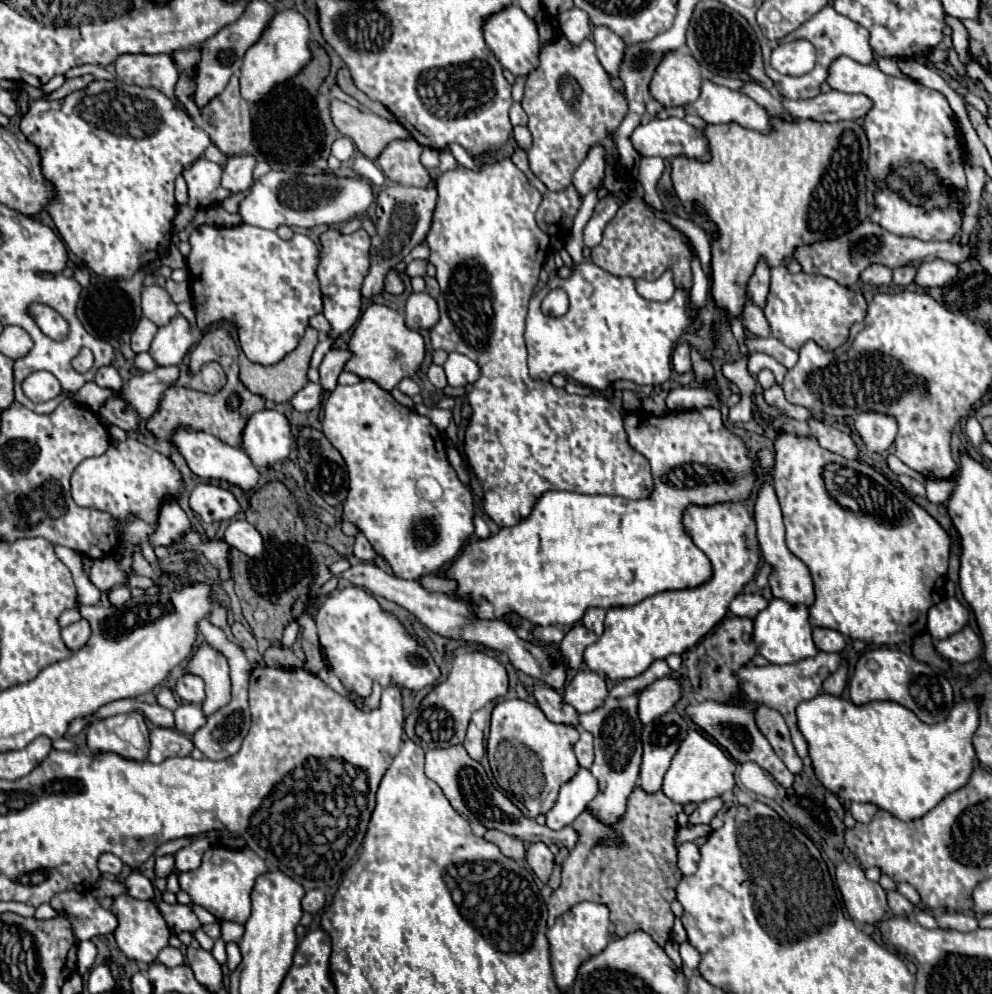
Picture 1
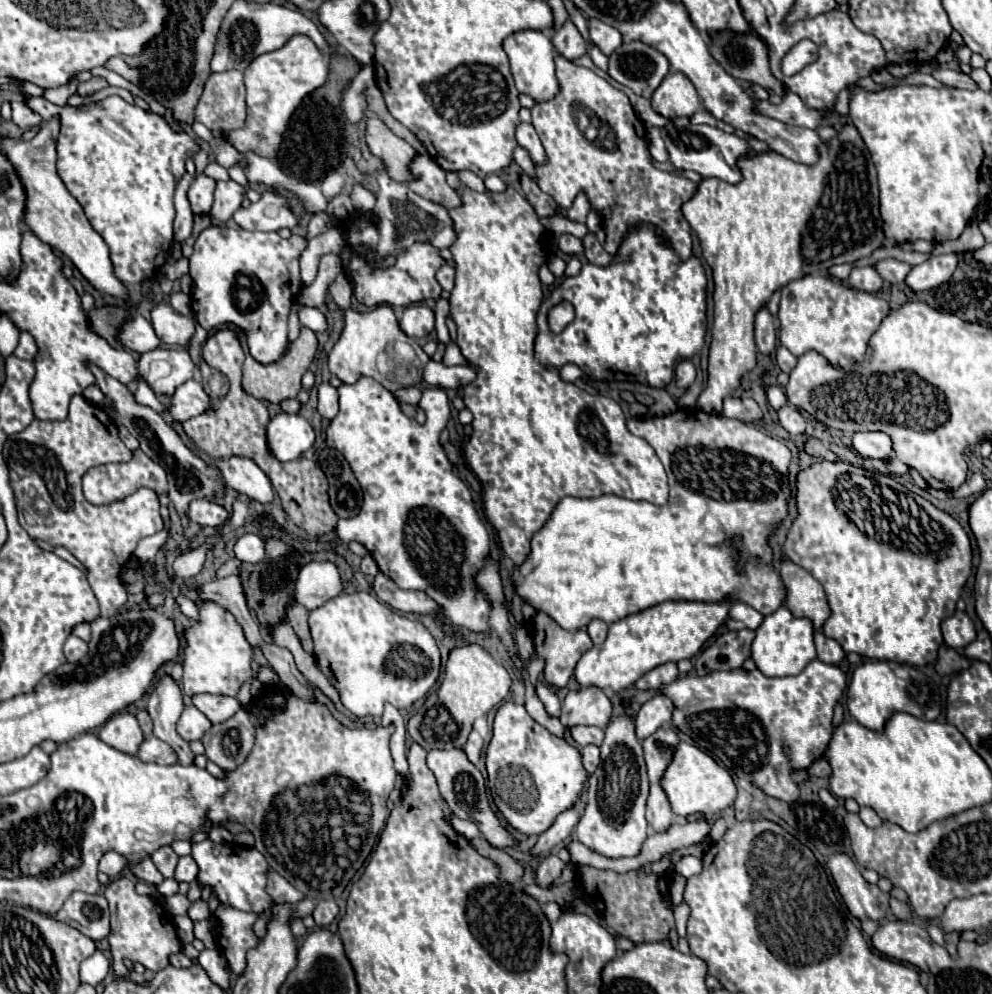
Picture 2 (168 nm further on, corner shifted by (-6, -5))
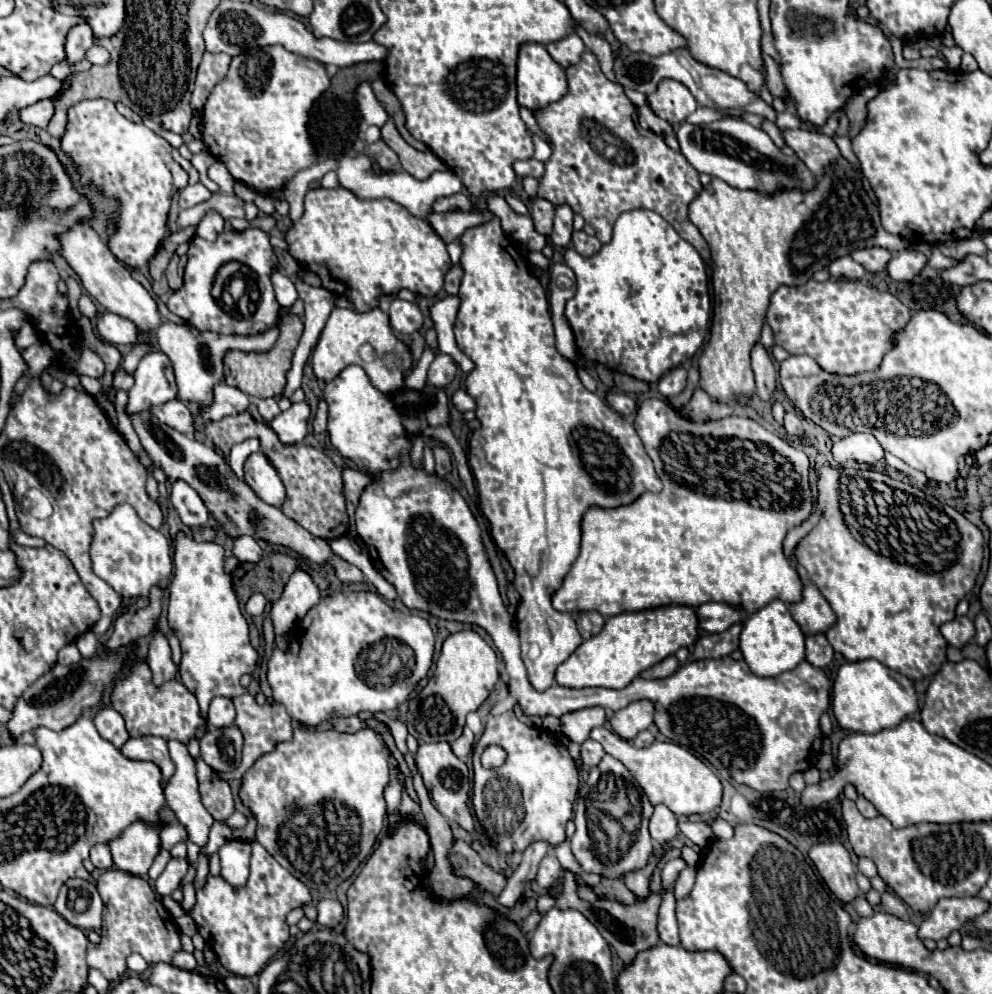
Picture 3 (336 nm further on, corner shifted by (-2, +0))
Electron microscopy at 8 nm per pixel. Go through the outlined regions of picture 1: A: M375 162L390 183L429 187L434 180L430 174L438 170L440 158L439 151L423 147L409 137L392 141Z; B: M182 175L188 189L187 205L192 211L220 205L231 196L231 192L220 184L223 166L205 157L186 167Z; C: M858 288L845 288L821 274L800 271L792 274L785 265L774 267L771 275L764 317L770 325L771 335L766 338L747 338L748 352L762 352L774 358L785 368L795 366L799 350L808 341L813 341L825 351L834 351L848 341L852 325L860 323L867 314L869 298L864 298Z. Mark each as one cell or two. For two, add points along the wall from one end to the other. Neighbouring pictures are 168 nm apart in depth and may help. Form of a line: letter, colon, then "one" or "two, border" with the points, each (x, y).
A: two, border (423, 147), (420, 161), (424, 166), (432, 170)
B: one
C: two, border (770, 335), (784, 344), (798, 351)

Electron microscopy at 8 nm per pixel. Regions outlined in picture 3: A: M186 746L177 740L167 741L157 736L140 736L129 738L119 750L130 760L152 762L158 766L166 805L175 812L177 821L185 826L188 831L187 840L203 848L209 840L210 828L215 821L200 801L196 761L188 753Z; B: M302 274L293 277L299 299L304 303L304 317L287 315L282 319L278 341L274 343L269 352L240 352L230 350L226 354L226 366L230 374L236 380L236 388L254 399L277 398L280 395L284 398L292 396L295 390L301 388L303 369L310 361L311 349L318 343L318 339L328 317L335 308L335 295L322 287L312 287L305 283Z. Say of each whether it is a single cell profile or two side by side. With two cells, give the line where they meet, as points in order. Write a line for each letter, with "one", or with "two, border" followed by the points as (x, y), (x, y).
A: two, border (167, 741), (168, 753), (173, 761), (174, 771), (165, 787)
B: two, border (302, 318), (303, 329), (289, 368), (285, 372), (286, 381), (282, 394)

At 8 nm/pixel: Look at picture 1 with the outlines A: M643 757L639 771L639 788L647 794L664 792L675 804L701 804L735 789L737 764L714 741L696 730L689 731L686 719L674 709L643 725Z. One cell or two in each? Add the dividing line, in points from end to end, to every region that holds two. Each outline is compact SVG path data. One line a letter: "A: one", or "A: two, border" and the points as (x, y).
A: two, border (689, 731), (679, 743), (671, 758), (662, 779), (661, 790)

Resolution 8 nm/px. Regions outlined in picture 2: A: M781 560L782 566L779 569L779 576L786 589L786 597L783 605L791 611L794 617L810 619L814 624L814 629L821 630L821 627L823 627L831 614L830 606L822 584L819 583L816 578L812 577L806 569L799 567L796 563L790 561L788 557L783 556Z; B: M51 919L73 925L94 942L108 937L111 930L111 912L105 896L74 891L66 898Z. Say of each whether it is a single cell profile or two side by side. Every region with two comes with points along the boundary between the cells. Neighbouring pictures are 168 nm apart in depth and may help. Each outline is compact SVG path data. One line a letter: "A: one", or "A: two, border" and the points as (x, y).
A: one
B: one

